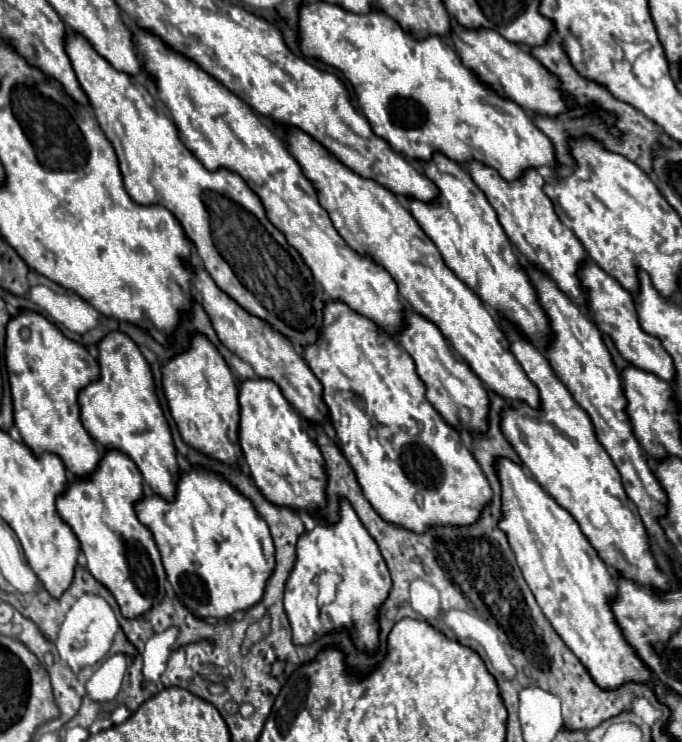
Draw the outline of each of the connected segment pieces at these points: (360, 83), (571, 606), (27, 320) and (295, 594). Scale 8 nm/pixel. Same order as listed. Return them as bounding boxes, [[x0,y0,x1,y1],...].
[[299,1,557,181],[495,457,649,689],[5,309,101,475],[285,497,391,651]]

